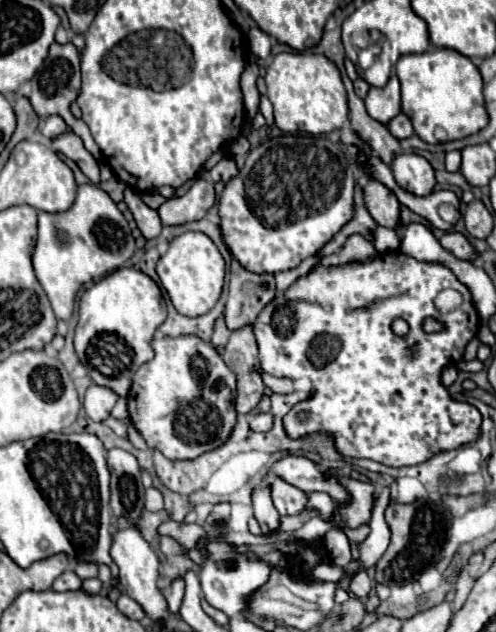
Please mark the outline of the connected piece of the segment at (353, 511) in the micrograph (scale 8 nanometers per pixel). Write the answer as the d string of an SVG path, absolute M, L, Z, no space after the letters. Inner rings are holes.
M340 475L338 477L342 481L342 485L350 491L352 495L352 503L348 507L338 505L344 521L348 527L360 527L364 523L370 523L372 517L372 507L374 507L374 493L376 487L374 483L362 483L362 481L354 481L350 477Z

